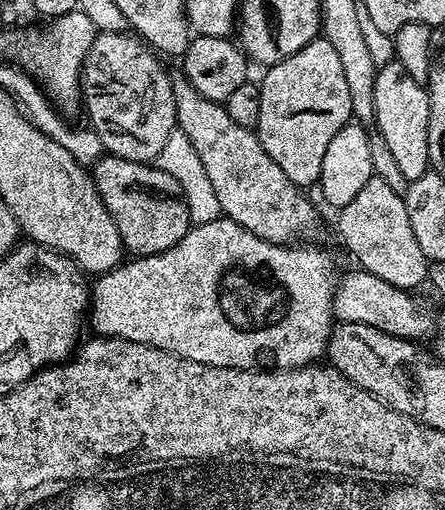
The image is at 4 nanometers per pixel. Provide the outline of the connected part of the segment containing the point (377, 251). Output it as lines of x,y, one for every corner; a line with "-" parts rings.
377,176
370,178
337,214
338,234
361,269
380,276
380,280
388,280
388,284
401,290
413,291
414,286
427,281
428,260
416,241
416,232
412,232
405,197
388,188
384,180

